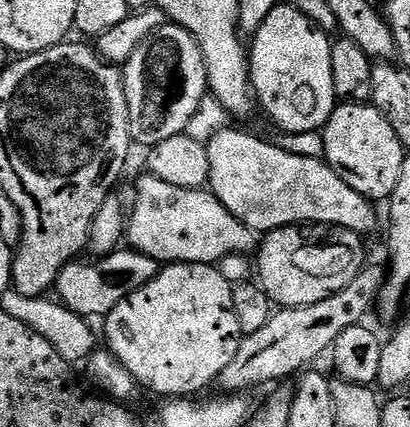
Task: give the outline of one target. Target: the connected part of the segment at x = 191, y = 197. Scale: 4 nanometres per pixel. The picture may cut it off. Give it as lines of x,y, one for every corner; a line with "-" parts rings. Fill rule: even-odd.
144,175
137,181
137,198
131,201
131,212
127,217
127,245
137,249
143,255
151,255
151,259
162,263
180,263
182,265
211,265
227,255
249,255
258,248
259,237
252,229
248,229
242,221
235,219
223,203
205,189
184,189
171,183
163,183
163,179
152,175

